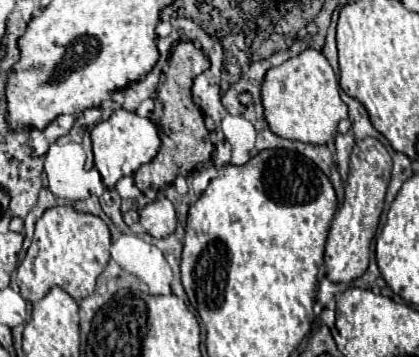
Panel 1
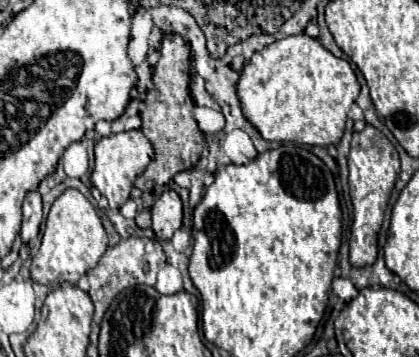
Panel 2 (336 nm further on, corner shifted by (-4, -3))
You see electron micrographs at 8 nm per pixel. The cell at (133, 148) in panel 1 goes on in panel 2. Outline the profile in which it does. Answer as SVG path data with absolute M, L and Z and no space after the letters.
M134 129L134 131L124 131L124 133L116 133L116 135L98 139L96 147L94 147L94 155L96 155L96 163L94 163L94 171L90 175L90 181L108 199L110 209L120 209L130 197L130 189L134 185L134 179L154 159L154 149L148 143L148 139L144 137L144 133Z

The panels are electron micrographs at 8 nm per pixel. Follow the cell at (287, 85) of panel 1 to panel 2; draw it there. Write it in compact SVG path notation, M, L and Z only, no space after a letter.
M306 33L288 35L256 51L236 83L242 115L266 141L294 141L306 145L336 145L344 133L350 105L360 93L356 75L346 59L334 57L318 39Z

